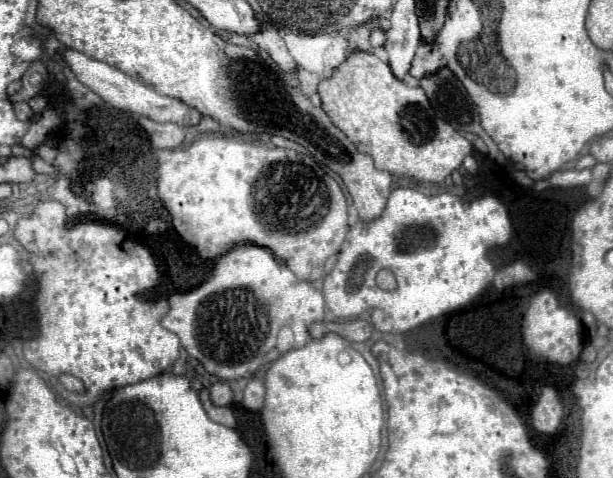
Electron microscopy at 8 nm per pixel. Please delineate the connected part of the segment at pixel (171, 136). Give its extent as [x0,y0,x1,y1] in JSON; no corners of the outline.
[138,117,184,149]

